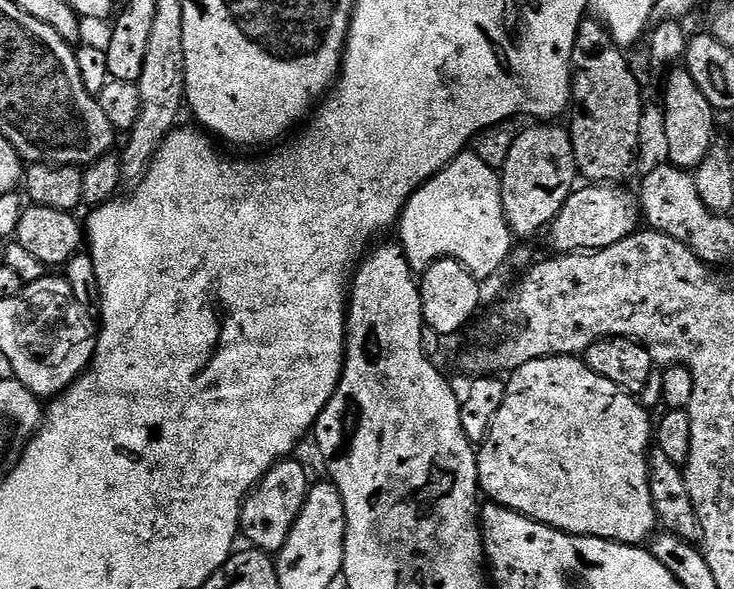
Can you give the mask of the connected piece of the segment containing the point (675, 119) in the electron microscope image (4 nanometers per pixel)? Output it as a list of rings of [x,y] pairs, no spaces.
[[[673,67],[667,76],[668,82],[664,86],[664,148],[668,151],[666,160],[674,168],[695,170],[700,167],[700,163],[707,158],[709,150],[714,146],[715,140],[712,139],[716,136],[718,113],[710,106],[710,102],[706,102],[706,94],[702,94],[702,90],[698,90],[698,82],[694,82],[687,67]]]

